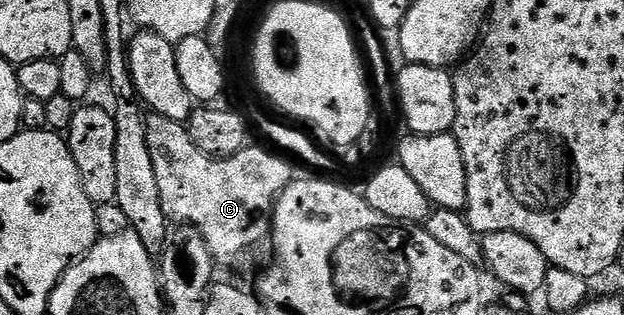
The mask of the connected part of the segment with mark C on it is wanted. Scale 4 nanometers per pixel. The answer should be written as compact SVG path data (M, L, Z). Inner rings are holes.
M154 113L146 116L149 151L156 169L157 184L160 189L164 213L172 224L183 223L188 228L200 231L207 238L211 256L220 268L243 271L259 259L259 250L268 246L273 235L273 212L275 200L291 183L291 167L279 155L266 151L263 147L252 145L229 159L217 159L206 155L194 141L191 132L184 124L173 121L164 115Z

